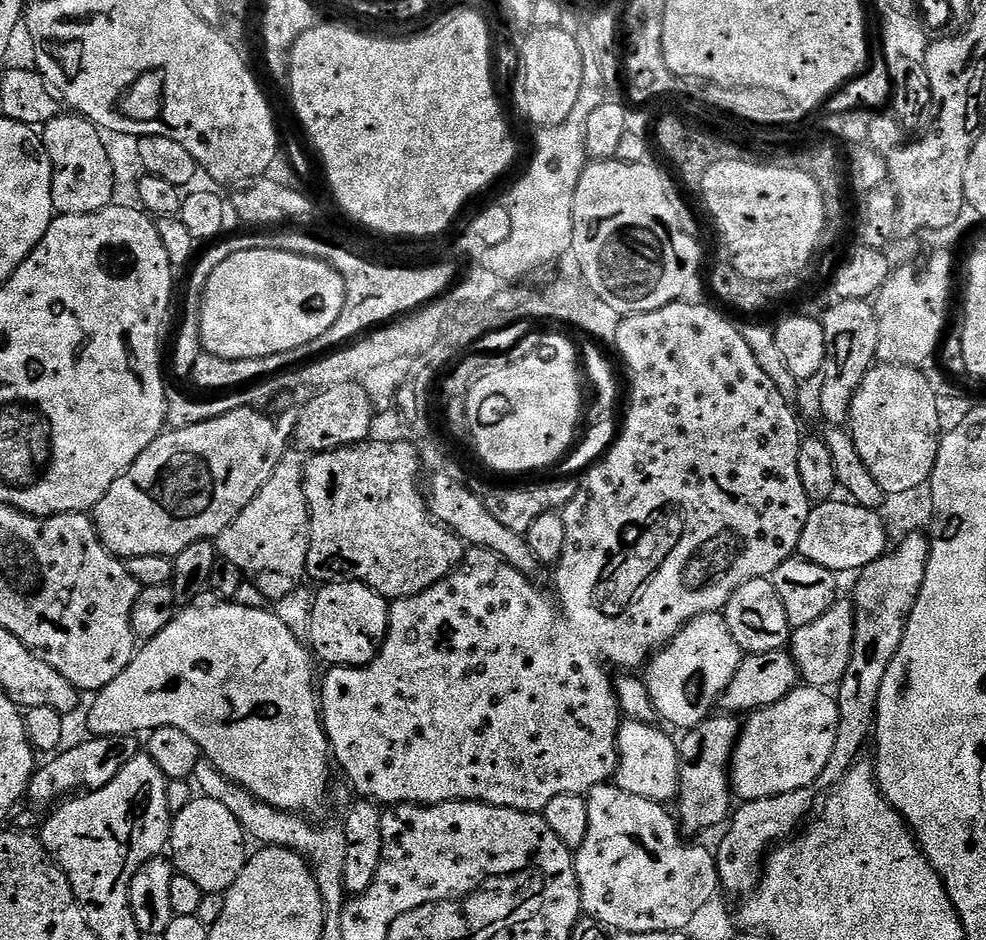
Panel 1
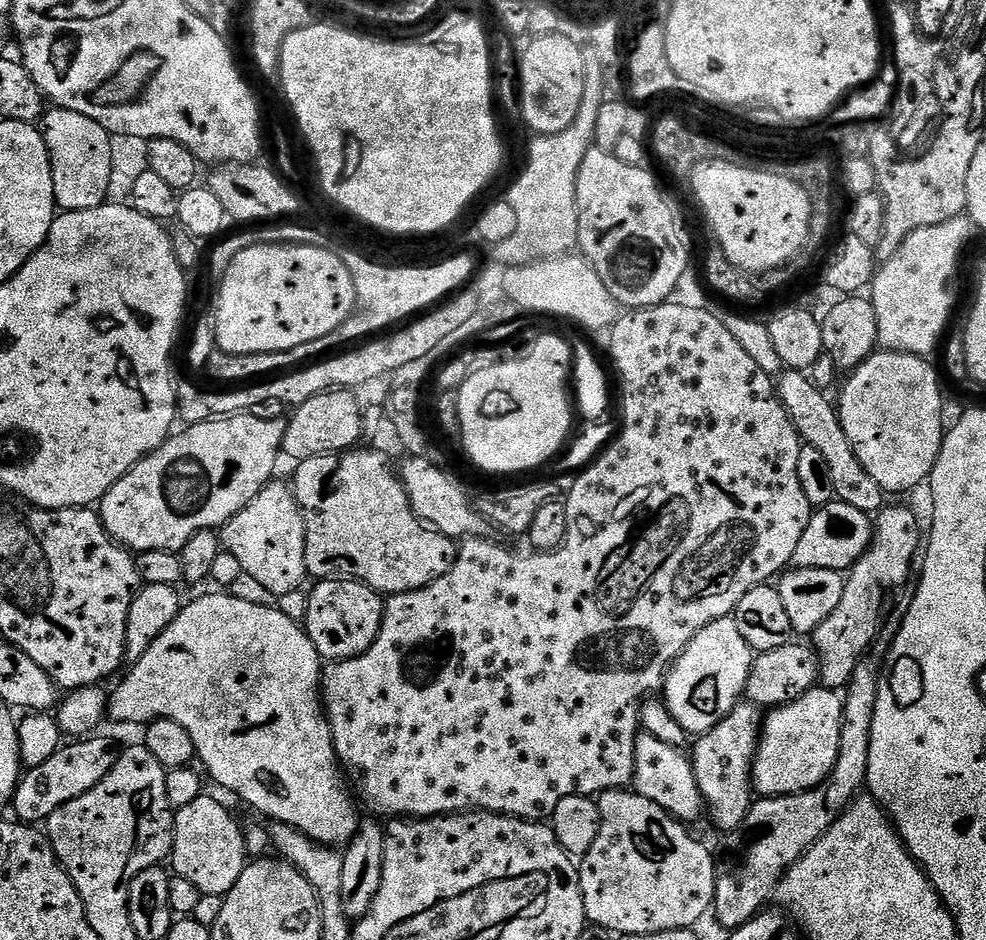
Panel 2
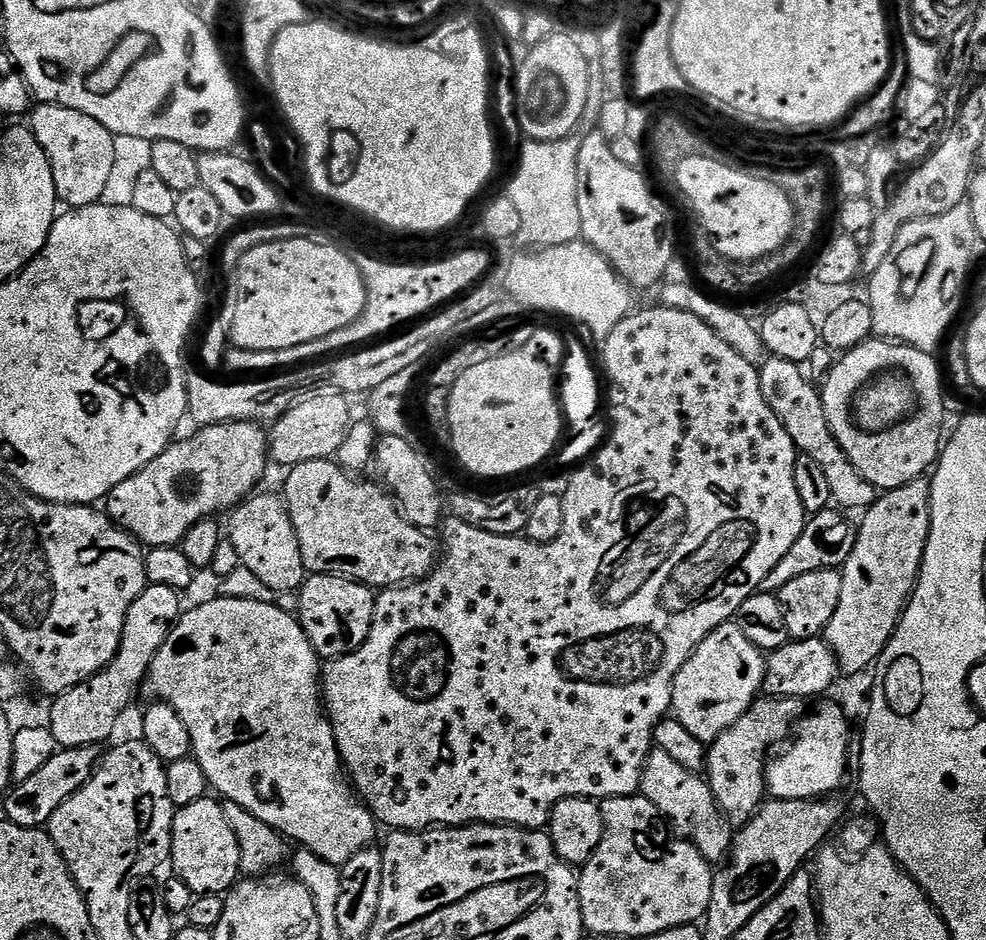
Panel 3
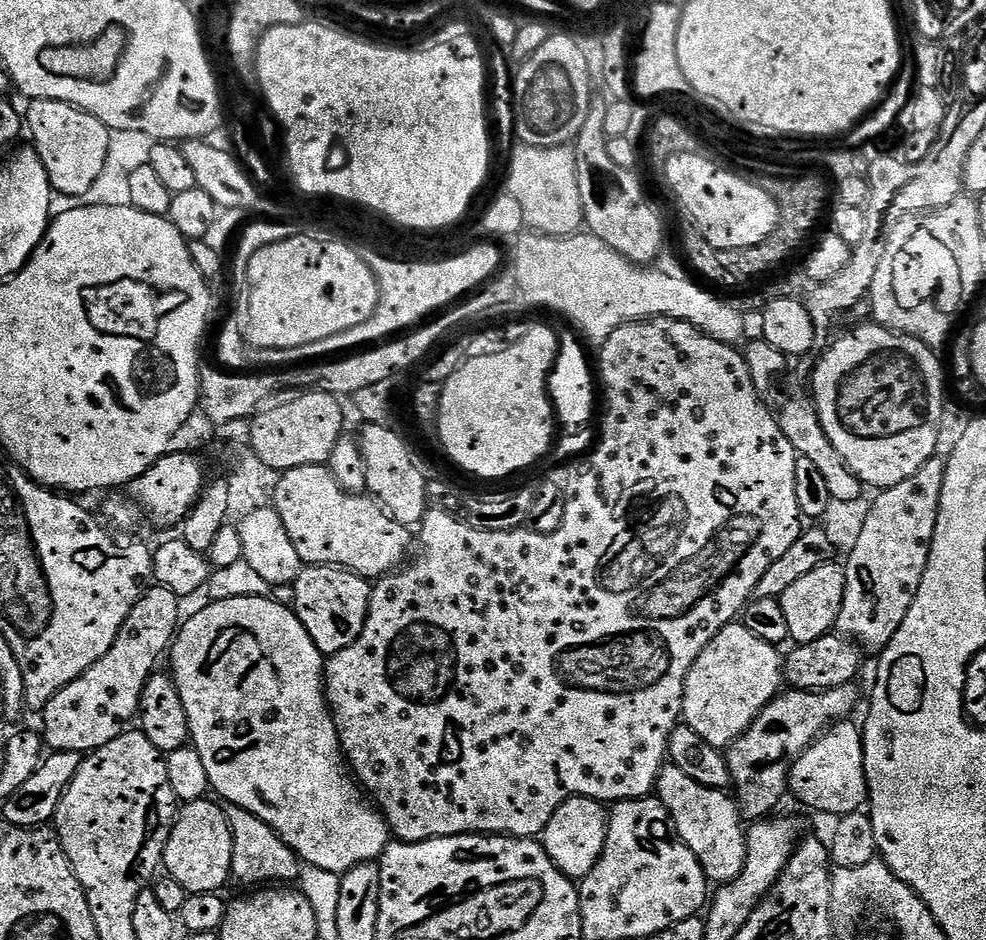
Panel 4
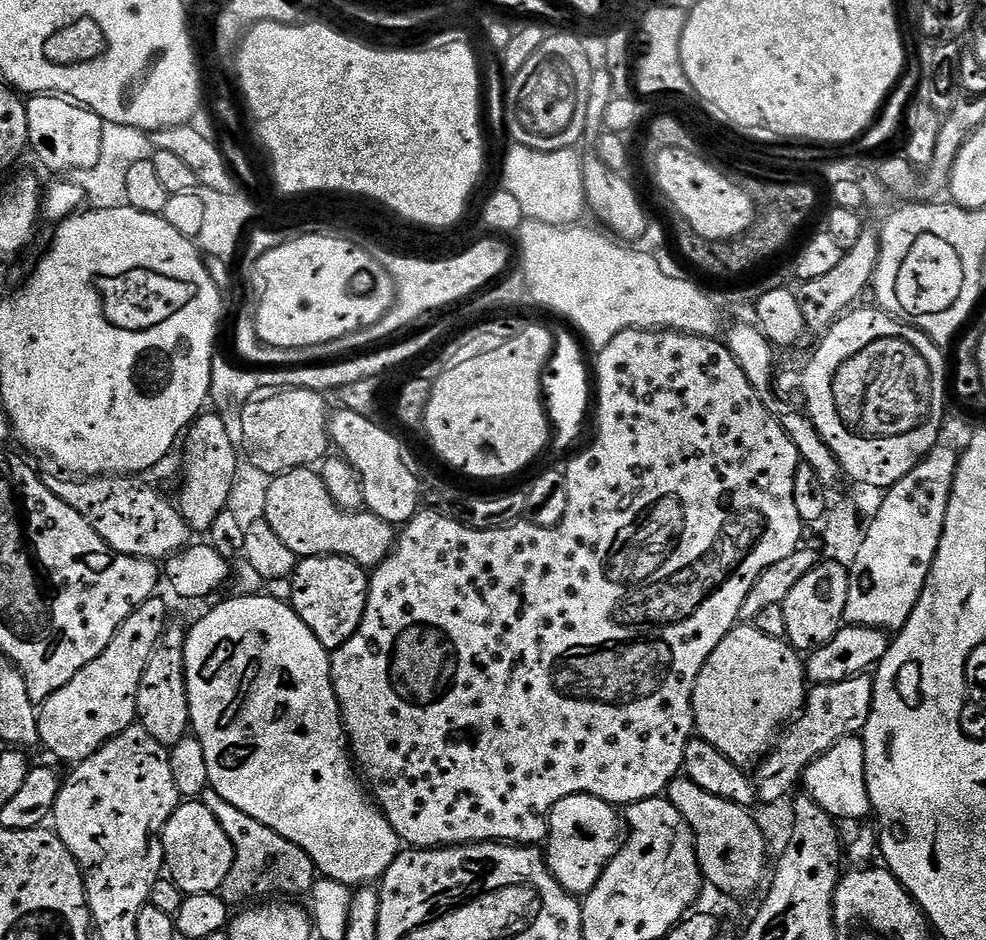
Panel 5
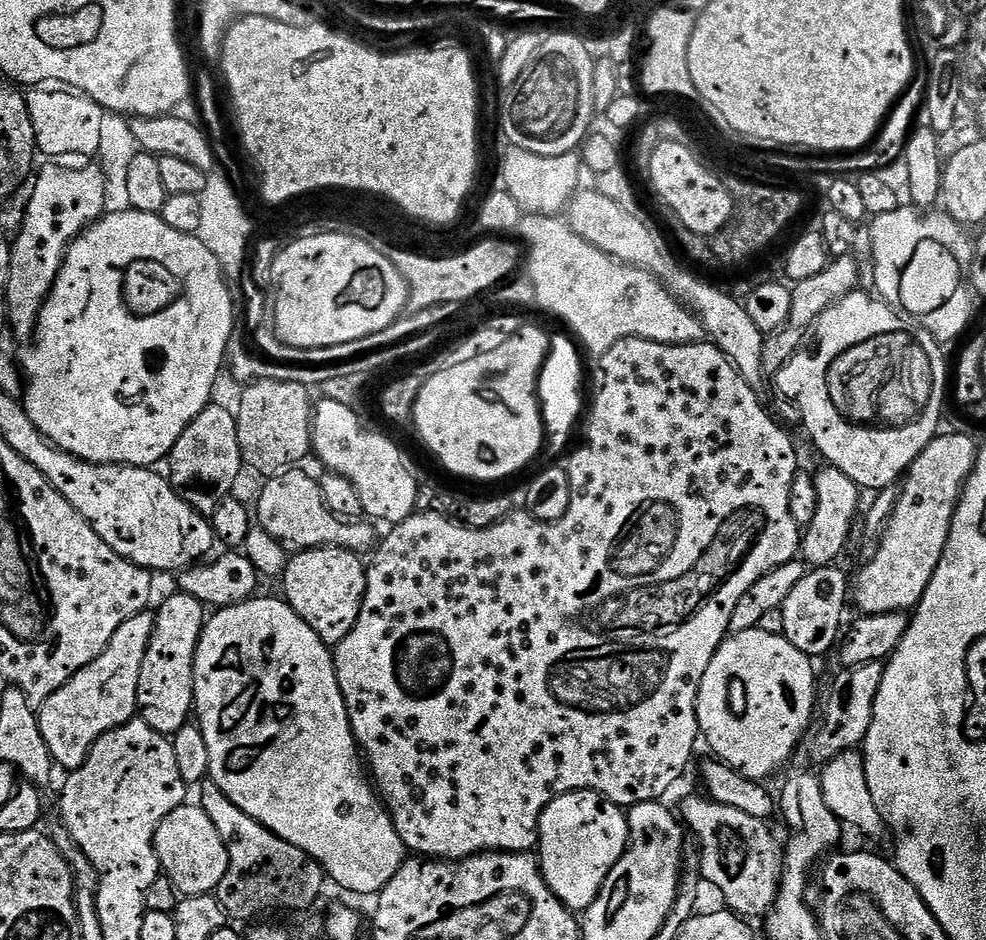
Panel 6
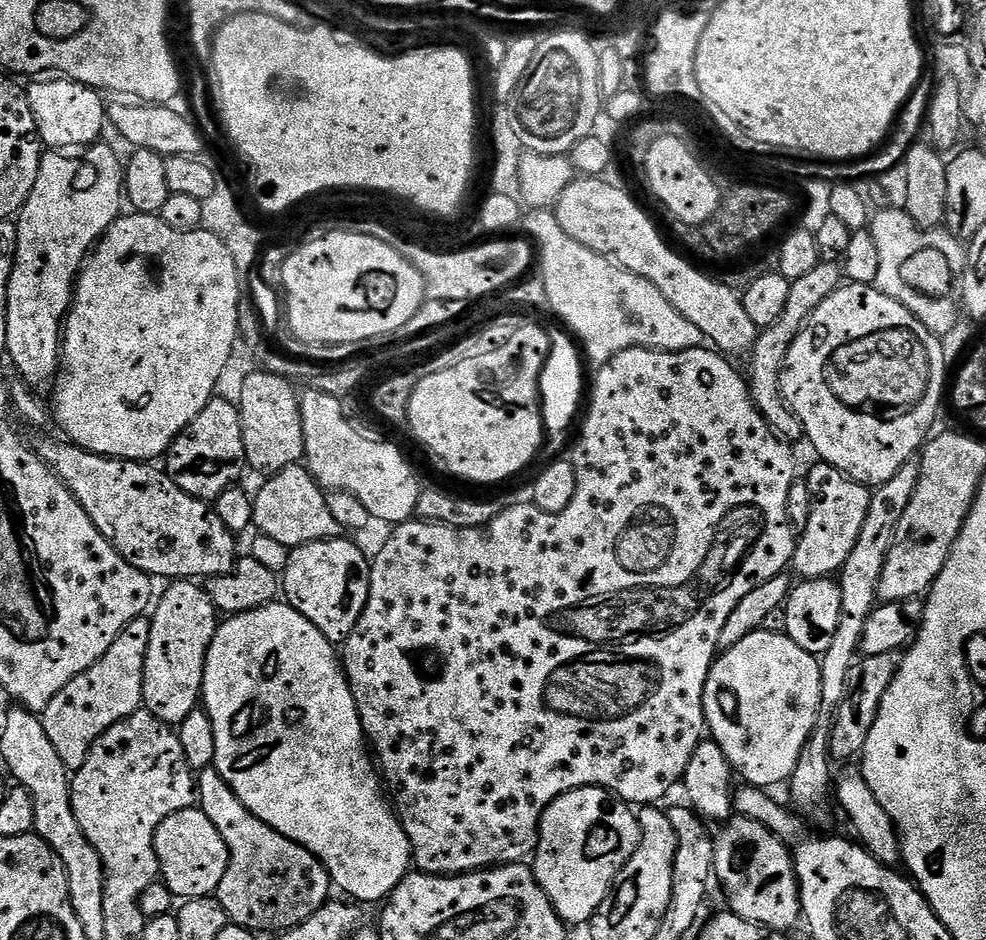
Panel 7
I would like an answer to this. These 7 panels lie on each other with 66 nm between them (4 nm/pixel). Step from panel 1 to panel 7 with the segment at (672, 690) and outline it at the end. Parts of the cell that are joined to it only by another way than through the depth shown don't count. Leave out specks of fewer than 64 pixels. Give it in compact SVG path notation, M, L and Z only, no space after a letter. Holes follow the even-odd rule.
M758 631L742 638L738 646L723 649L717 655L716 661L708 675L708 681L704 687L704 723L711 739L721 748L722 754L728 759L728 763L734 769L735 775L740 776L745 785L772 790L775 784L791 781L794 774L794 766L798 766L798 754L802 754L802 746L806 746L806 738L810 738L810 730L814 730L814 722L820 713L820 662L815 656L811 656L802 646L798 646L783 632Z

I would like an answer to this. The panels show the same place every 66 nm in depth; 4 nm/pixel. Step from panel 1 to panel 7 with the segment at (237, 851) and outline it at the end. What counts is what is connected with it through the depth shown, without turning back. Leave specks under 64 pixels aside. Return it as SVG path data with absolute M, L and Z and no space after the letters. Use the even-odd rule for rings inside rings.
M193 806L170 814L170 818L166 818L158 826L156 857L160 863L159 879L169 888L173 897L179 898L181 901L197 900L203 896L213 895L218 890L218 886L226 874L228 847L222 834L218 834L218 826L214 826L214 822L210 822L210 818L206 818L206 814L201 812L199 807Z

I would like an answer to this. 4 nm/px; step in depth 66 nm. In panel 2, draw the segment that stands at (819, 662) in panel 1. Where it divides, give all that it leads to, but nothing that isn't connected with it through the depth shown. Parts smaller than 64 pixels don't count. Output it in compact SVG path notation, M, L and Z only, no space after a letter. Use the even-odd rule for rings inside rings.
M885 507L875 517L872 544L862 558L847 573L842 602L838 610L811 633L810 644L820 662L820 680L823 687L847 689L848 683L861 660L869 655L868 647L880 624L880 606L884 602L884 588L900 588L912 572L912 559L922 548L920 520L908 508Z

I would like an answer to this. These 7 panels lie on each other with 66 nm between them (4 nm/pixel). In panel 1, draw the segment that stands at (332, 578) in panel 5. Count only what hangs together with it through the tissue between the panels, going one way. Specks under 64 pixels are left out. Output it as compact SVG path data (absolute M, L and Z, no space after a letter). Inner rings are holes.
M338 580L323 585L321 592L315 593L310 614L307 643L317 661L325 660L325 665L338 668L361 668L376 657L380 645L388 634L389 601L379 596L373 588L359 584L357 580Z

